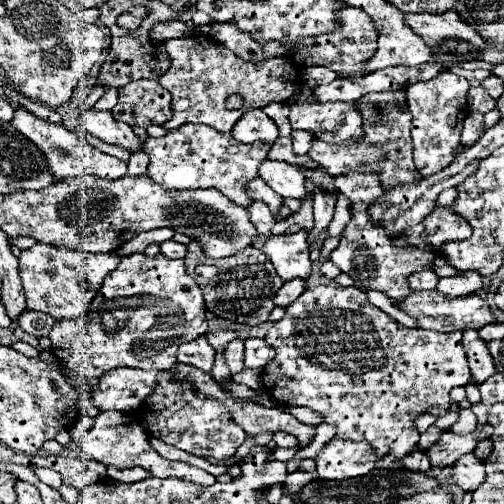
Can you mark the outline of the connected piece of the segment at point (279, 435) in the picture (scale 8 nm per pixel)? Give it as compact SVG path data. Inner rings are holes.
M276 432L274 434L274 444L280 446L280 448L296 448L298 440L294 440L294 436L288 434L288 432Z

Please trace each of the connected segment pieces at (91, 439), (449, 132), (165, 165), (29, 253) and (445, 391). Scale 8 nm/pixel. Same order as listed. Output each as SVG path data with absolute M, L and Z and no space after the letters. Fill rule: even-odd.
M100 412L94 418L94 426L90 428L90 432L82 438L80 448L92 456L94 460L102 462L104 466L116 466L116 468L132 468L132 466L142 466L146 470L150 470L154 477L165 478L182 478L194 482L205 487L211 486L216 482L215 476L209 474L200 468L194 468L190 464L184 462L170 462L164 460L150 444L148 444L148 436L144 432L144 428L126 412ZM100 426L108 426L102 430L100 434Z
M450 70L438 72L434 80L410 84L406 88L408 108L412 112L412 142L414 142L414 164L422 176L430 176L446 168L456 156L454 148L460 144L462 120L468 116L466 92L470 82Z
M186 124L172 130L164 138L148 138L144 150L150 156L148 176L168 190L196 190L196 188L216 188L226 194L236 204L248 206L250 200L244 192L244 184L258 176L258 164L268 154L268 144L234 144L232 134L222 134L206 124Z
M34 244L20 254L20 278L24 284L28 310L46 312L56 320L82 316L90 308L104 278L118 266L118 262L120 258L114 254L102 256L70 248L54 248L50 244Z
M316 286L316 288L308 288L302 292L302 296L298 300L294 300L294 304L290 304L290 308L286 308L286 314L282 320L278 320L266 334L264 338L274 350L276 356L274 360L270 360L264 368L262 368L262 390L278 402L278 404L286 404L286 406L308 406L310 410L318 412L326 424L336 428L336 434L342 438L350 438L354 442L368 442L376 456L376 468L384 470L390 464L398 464L404 470L412 470L412 472L428 473L431 471L431 464L425 452L412 448L416 444L416 436L418 432L414 432L414 424L412 420L416 416L422 414L448 414L450 410L450 390L454 386L466 386L470 382L470 368L468 368L468 360L466 360L466 352L462 348L462 332L430 332L430 330L422 330L422 328L406 328L400 322L396 322L394 318L390 318L388 314L384 314L380 308L372 306L366 298L366 294L354 286L350 288L338 288L338 286Z

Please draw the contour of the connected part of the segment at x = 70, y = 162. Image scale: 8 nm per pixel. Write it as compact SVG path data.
M16 108L16 114L12 118L12 126L24 134L32 144L36 144L40 148L40 152L46 156L48 168L56 178L68 178L68 176L86 176L86 174L94 174L100 178L122 178L126 174L126 162L108 156L100 150L96 150L92 144L80 140L74 132L70 132L68 128L64 128L62 124L50 124L38 116L34 116L32 112L28 112L26 108Z

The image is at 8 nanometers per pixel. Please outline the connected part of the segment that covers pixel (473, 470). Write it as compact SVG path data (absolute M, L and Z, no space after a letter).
M462 456L456 464L442 468L442 476L448 482L458 484L462 490L476 490L486 478L484 462L476 456Z

